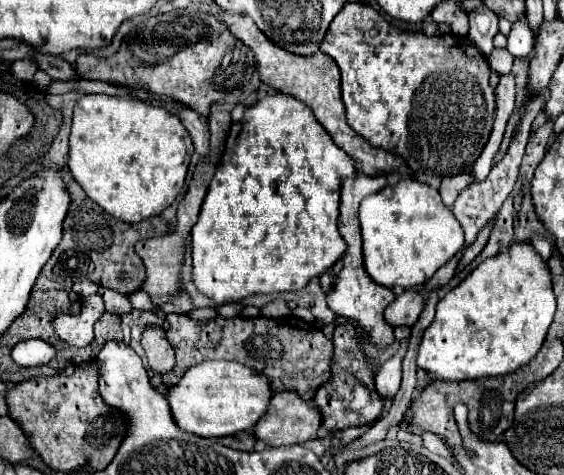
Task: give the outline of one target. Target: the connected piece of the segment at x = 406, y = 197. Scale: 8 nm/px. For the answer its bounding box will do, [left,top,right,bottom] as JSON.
[359,178,465,286]

